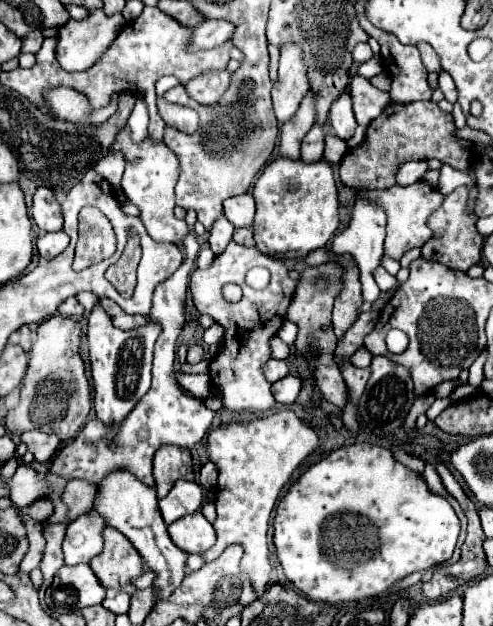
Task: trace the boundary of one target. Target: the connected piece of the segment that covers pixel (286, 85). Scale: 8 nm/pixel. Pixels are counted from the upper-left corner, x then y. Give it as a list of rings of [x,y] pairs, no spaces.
[[[285,43],[279,57],[279,77],[273,83],[273,109],[279,123],[285,123],[295,115],[301,99],[309,91],[307,61],[301,45]]]

